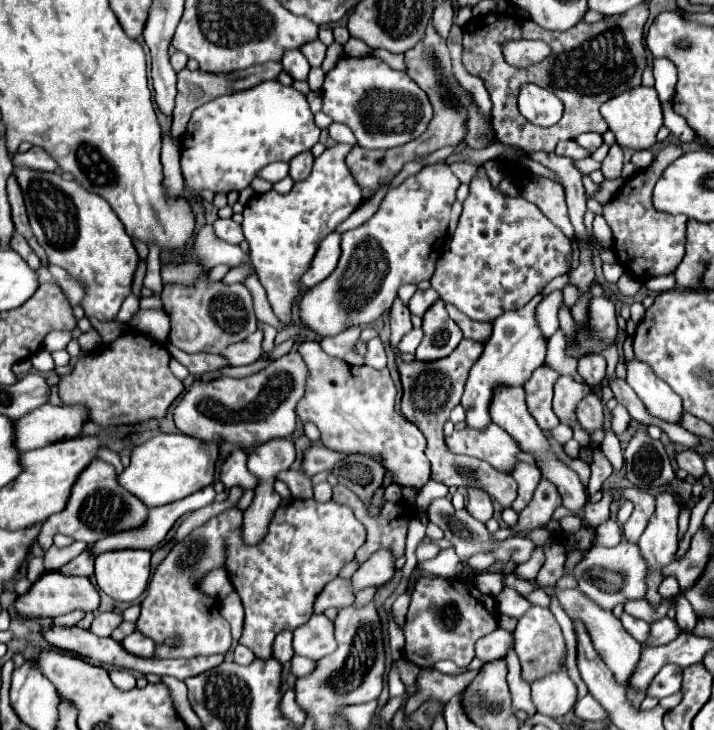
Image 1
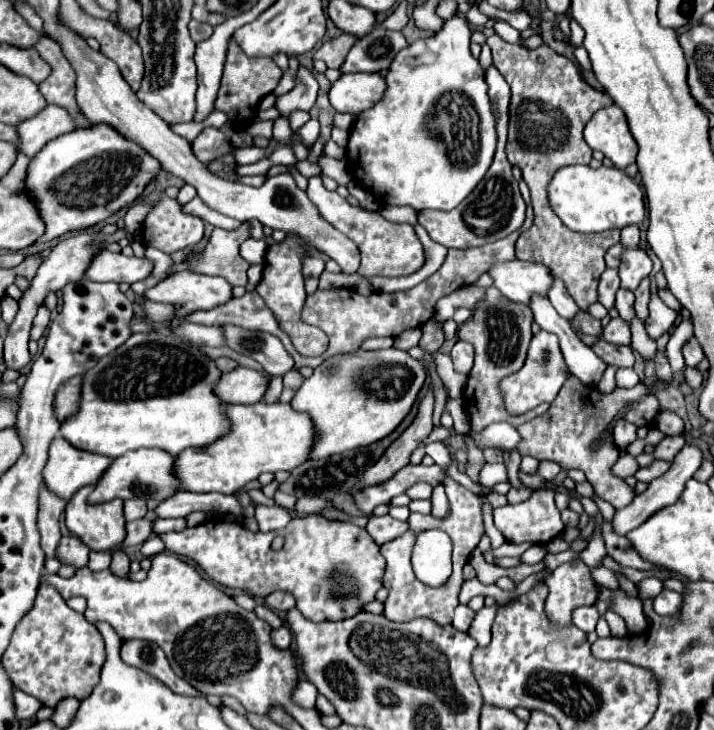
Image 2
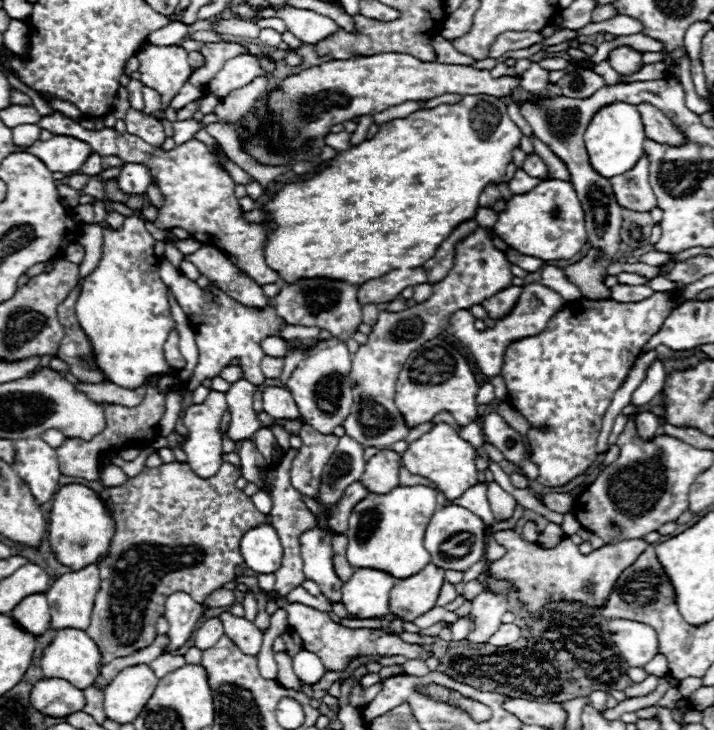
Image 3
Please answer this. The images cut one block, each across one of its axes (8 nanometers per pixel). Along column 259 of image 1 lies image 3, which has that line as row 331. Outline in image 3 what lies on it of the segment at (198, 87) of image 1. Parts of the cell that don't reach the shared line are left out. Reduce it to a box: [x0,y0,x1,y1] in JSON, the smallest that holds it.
[58,284,108,384]

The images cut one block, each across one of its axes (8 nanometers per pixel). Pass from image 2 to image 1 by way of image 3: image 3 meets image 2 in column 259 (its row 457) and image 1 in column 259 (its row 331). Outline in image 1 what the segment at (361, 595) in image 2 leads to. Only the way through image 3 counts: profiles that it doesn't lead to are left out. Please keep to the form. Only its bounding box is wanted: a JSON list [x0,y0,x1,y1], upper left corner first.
[226,498,366,660]

